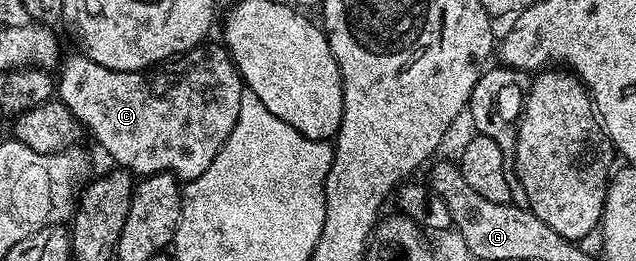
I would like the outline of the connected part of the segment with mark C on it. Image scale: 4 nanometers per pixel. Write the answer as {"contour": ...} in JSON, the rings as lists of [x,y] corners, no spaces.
{"contour":[[[202,45],[195,47],[192,51],[187,51],[184,55],[174,58],[172,61],[166,61],[158,66],[143,71],[116,71],[115,69],[107,69],[107,65],[99,65],[99,61],[91,61],[83,54],[74,53],[70,59],[68,56],[68,58],[60,64],[59,72],[61,71],[61,76],[58,74],[55,79],[55,95],[56,98],[60,99],[63,105],[67,105],[67,109],[71,109],[71,113],[80,121],[82,128],[84,128],[88,134],[89,131],[93,134],[94,141],[117,162],[114,164],[116,164],[118,168],[132,171],[134,176],[137,177],[169,171],[172,175],[176,175],[178,180],[188,181],[199,177],[199,173],[204,173],[207,169],[207,165],[211,165],[211,161],[215,161],[219,149],[223,149],[227,137],[231,137],[231,129],[235,129],[235,125],[239,121],[239,101],[241,100],[243,90],[241,74],[237,72],[233,58],[229,55],[228,47],[224,45],[218,45],[218,47],[209,46],[210,45]]]}

